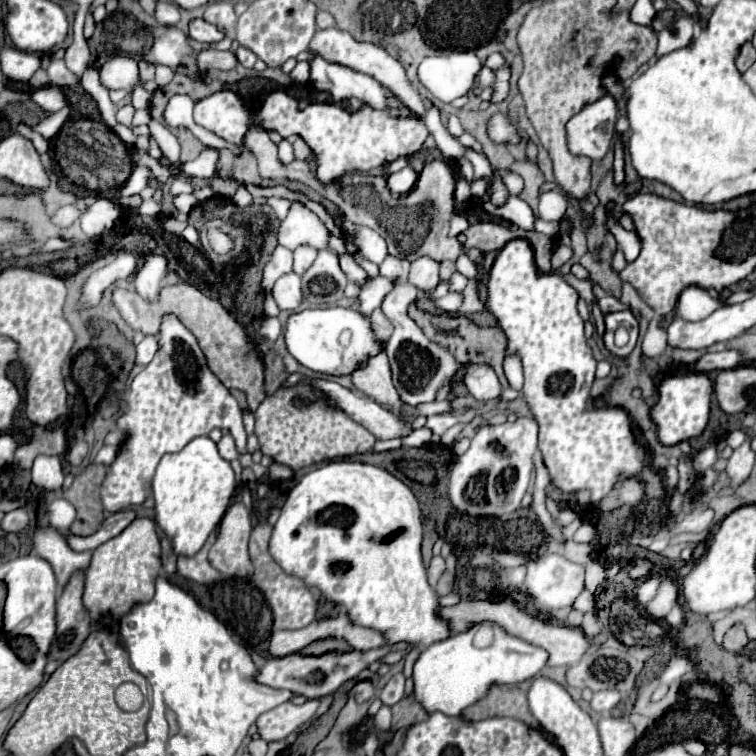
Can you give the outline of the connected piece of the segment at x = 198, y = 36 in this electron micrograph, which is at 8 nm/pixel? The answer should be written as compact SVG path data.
M192 19L188 23L188 35L190 39L200 43L218 43L220 39L224 39L224 35L204 19Z

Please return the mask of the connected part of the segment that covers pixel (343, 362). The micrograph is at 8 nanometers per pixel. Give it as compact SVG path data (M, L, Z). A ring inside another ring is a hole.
M332 307L294 313L286 323L286 347L290 355L306 369L332 377L344 377L354 373L354 369L362 369L362 365L366 365L374 353L386 349L386 343L374 337L368 315L344 307Z

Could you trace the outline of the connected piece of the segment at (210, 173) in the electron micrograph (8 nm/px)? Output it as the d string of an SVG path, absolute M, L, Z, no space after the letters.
M206 147L192 163L182 163L182 171L192 177L210 179L216 175L216 163L218 163L218 151L214 151L212 147Z

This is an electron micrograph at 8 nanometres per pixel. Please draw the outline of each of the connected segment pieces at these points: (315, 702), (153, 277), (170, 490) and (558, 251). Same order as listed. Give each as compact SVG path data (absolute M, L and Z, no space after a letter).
M308 699L302 705L294 705L290 701L266 711L258 717L258 733L266 741L276 741L288 737L298 725L308 721L316 709L320 707L320 699Z
M150 253L144 257L144 263L138 267L134 275L134 287L140 297L146 301L154 301L162 289L160 281L166 273L166 259L162 255Z
M208 437L192 439L182 451L166 453L152 477L152 495L156 501L156 523L166 533L176 555L196 555L210 533L222 521L236 490L236 477L230 463L220 457L216 443Z
M557 246L552 255L552 269L558 269L570 260L570 246Z

